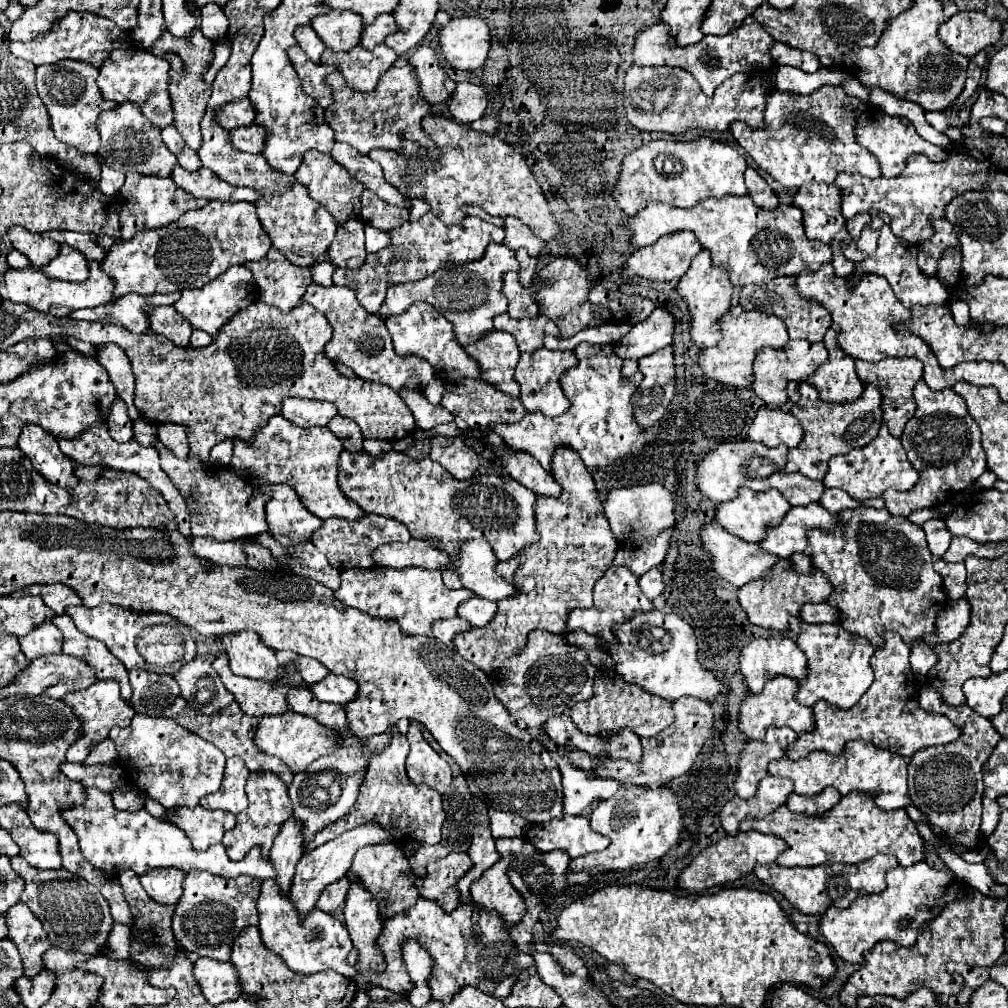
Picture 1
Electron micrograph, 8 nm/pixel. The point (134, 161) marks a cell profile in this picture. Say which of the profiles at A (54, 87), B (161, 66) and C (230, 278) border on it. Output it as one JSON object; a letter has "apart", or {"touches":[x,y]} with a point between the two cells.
{"A":{"touches":[97,126]},"B":{"touches":[141,113]},"C":"apart"}

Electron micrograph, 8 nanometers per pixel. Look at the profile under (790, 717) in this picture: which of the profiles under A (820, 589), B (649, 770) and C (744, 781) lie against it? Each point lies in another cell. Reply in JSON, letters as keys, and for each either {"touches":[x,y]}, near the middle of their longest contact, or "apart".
{"A":"apart","B":"apart","C":{"touches":[774,726]}}

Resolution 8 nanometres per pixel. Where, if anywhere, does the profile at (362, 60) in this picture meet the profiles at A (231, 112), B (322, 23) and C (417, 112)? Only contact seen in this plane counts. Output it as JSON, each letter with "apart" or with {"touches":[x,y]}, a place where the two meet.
{"A":"apart","B":{"touches":[348,49]},"C":{"touches":[364,91]}}

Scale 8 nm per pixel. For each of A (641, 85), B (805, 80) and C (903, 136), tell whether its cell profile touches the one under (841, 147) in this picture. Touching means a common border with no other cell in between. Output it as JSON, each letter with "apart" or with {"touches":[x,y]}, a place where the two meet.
{"A":{"touches":[748,123]},"B":{"touches":[805,94]},"C":{"touches":[862,145]}}

